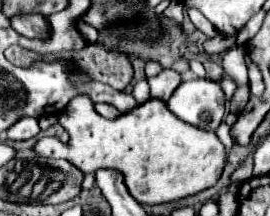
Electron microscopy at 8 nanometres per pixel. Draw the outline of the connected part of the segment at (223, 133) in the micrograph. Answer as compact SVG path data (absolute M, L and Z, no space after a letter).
M225 122L221 123L218 129L216 130L216 134L220 138L221 142L225 145L227 159L233 146L233 140L230 135L229 126Z

